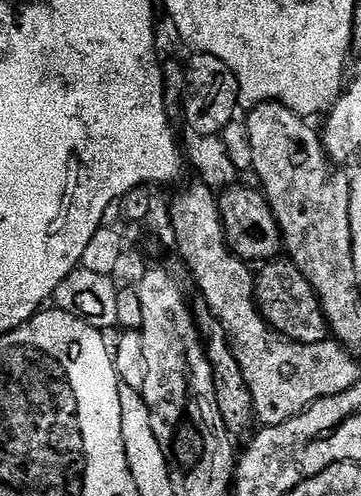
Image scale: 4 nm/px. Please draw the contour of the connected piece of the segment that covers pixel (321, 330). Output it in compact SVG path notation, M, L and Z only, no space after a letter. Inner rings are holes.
M274 258L256 269L253 299L257 302L257 311L269 323L269 327L289 340L310 344L323 342L330 335L329 323L325 320L311 282L307 282L307 278L303 278L303 274L288 259Z

